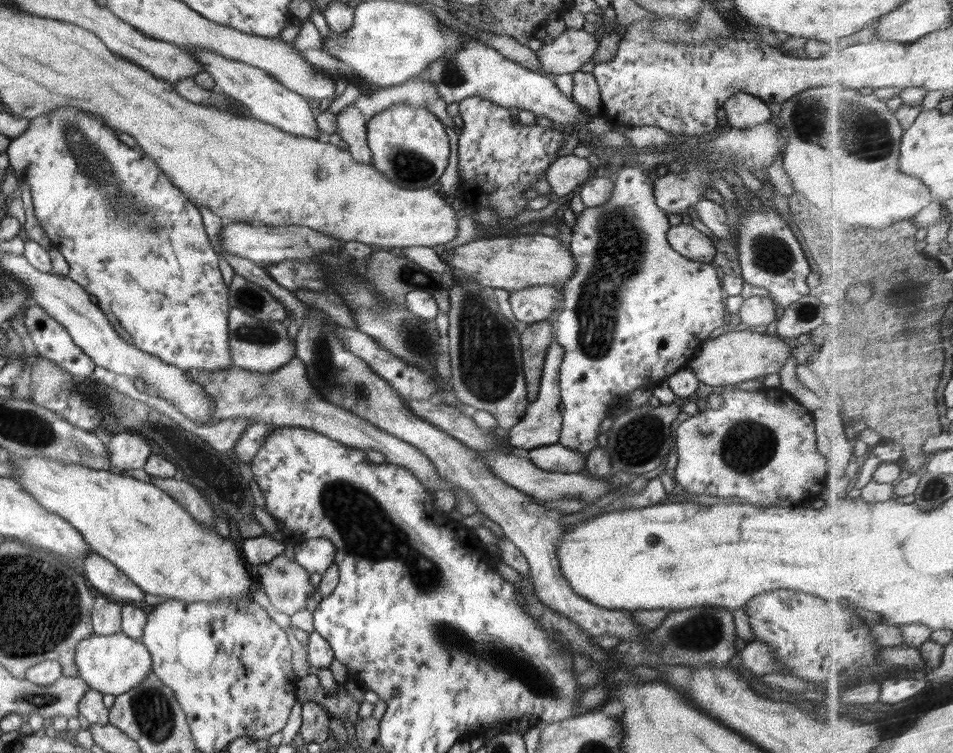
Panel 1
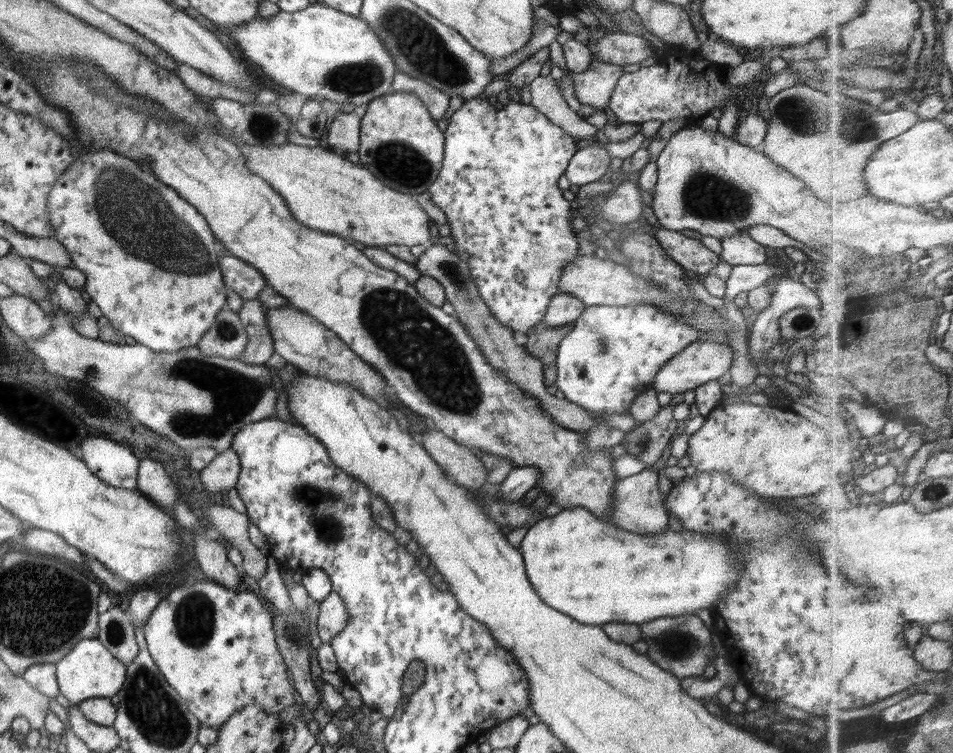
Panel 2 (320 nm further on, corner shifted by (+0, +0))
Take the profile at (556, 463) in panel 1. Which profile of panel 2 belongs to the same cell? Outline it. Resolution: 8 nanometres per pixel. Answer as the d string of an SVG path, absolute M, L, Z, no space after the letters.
M516 466L500 483L499 500L515 502L521 498L537 483L539 468L535 466Z

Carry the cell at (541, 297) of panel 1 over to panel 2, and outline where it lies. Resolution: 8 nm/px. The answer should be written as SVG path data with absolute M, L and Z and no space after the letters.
M559 292L549 302L542 322L551 327L572 324L584 308L585 304L580 299L571 294Z

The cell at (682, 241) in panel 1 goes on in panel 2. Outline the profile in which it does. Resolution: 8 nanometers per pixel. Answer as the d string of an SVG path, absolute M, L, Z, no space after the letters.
M658 228L654 236L666 254L691 274L708 274L719 262L719 255L708 249L702 241L685 236L681 231Z

